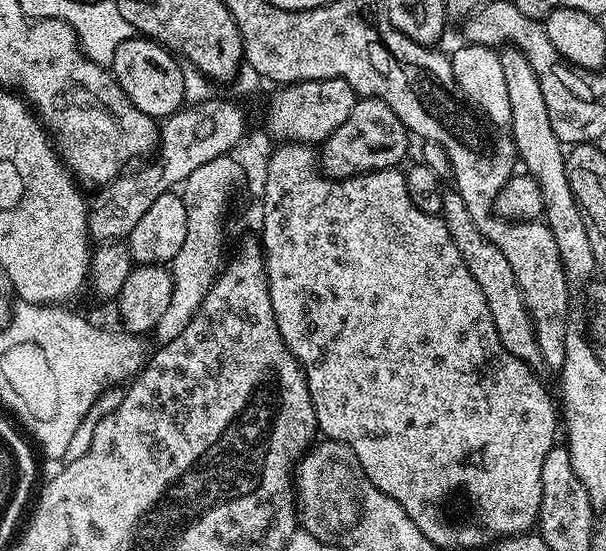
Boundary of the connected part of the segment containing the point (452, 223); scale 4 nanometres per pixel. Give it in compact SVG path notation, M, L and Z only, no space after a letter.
M446 191L443 195L443 207L440 216L445 226L451 231L459 253L467 263L467 269L479 283L479 291L483 291L483 299L487 299L487 307L491 307L491 319L495 323L495 331L499 331L499 341L507 351L523 363L527 363L537 371L545 365L545 359L539 349L539 339L533 330L533 320L527 311L527 303L523 299L523 291L519 287L519 279L515 279L515 271L511 271L511 263L507 263L507 255L495 247L495 243L483 236L479 227L475 227L475 219L471 219L471 211L463 203L456 191Z

